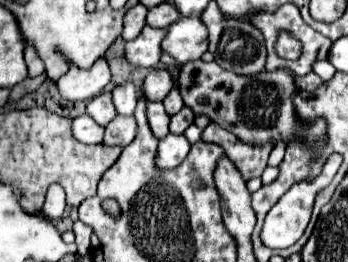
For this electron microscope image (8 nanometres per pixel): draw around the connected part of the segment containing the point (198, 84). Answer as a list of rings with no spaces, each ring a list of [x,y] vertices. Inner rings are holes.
[[[193,60],[181,66],[179,70],[179,92],[183,96],[185,106],[189,106],[195,114],[205,114],[211,122],[219,124],[233,132],[239,140],[251,144],[277,144],[277,142],[303,142],[315,158],[321,156],[325,150],[325,120],[317,118],[311,124],[305,124],[295,108],[293,108],[293,94],[295,94],[295,78],[289,70],[273,70],[273,72],[259,72],[257,76],[237,76],[233,72],[223,70],[215,62]]]

